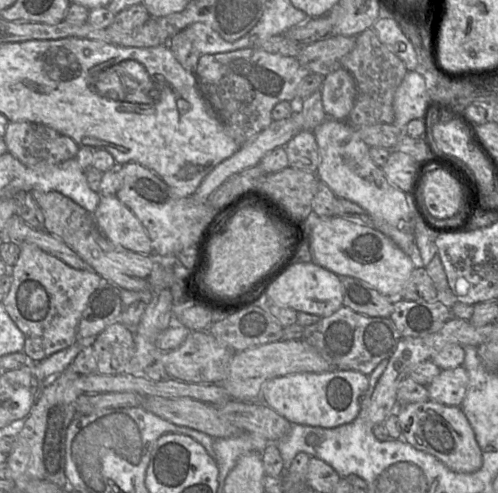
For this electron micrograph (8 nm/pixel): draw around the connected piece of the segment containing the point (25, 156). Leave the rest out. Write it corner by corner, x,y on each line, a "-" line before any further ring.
9,122
3,141
7,152
29,168
60,164
75,158
79,150
70,137
31,122

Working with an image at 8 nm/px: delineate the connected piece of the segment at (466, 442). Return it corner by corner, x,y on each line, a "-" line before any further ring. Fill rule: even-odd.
428,400
397,406
395,413
401,430
401,438
412,447
435,456
454,472
473,473
481,468
482,451
460,407
446,406

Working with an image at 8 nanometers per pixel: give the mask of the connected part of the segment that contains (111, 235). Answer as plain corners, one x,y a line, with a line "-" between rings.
101,196
94,220
111,242
132,252
153,253
149,236
137,217
115,196

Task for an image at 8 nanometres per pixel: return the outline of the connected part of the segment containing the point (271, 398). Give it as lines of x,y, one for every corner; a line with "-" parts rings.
353,370
293,373
266,381
261,388
261,401
291,424
335,428
357,417
368,386
368,376

